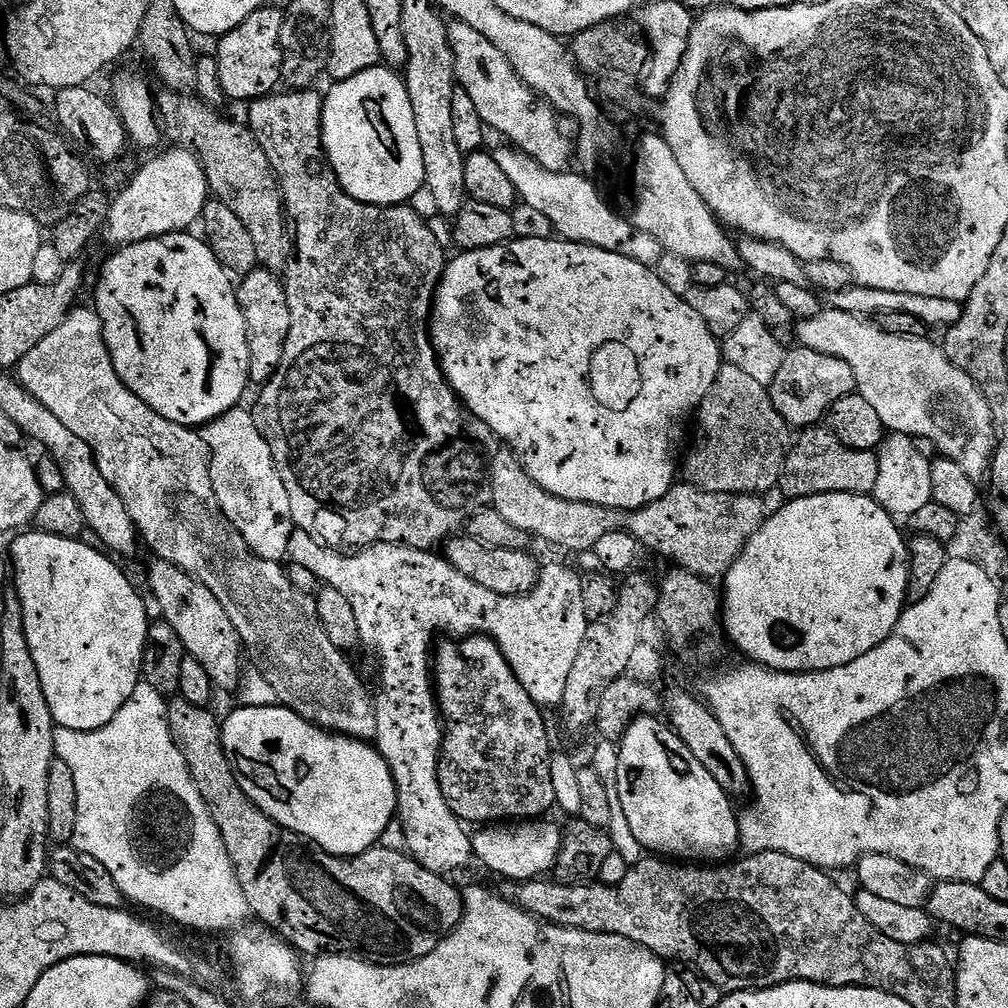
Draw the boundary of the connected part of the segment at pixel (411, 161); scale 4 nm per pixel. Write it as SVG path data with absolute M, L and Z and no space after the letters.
M377 66L370 70L362 70L362 74L354 74L354 78L341 80L331 85L332 89L324 96L324 149L328 155L330 166L346 194L363 204L402 204L407 205L412 195L424 186L424 163L422 162L422 146L418 146L418 129L414 126L414 106L410 106L410 94L403 79L387 66Z

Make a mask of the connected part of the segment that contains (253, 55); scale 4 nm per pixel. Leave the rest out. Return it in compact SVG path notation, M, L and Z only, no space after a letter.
M275 6L259 8L234 30L219 37L220 49L214 52L218 62L218 78L229 101L251 102L261 96L270 96L281 87L282 50L280 35L284 25L284 12Z

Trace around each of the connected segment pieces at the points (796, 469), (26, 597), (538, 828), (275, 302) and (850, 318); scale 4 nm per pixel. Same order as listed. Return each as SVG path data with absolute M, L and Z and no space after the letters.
M813 426L799 433L796 445L787 449L784 469L780 475L779 491L785 492L788 500L800 496L817 496L831 492L845 492L867 496L878 482L879 455L875 451L854 450L842 442L824 426Z
M83 539L65 540L62 546L56 547L60 548L16 548L10 552L10 564L14 569L14 590L20 595L30 654L34 654L34 666L38 666L38 678L42 678L42 694L46 694L53 721L66 730L93 732L106 726L114 718L114 714L118 714L118 710L126 706L130 694L134 694L134 690L142 683L144 647L150 621L146 616L141 593L136 592L135 586L128 581L127 574L115 564L117 561L111 555L105 554L99 547L85 543Z
M551 820L502 822L481 827L472 836L472 851L494 873L510 882L539 879L547 875L556 864L561 850L563 829Z
M257 267L251 274L243 277L235 285L235 289L238 306L242 310L242 318L246 318L246 338L250 346L250 374L248 379L253 385L262 386L274 373L280 370L282 350L286 350L286 338L290 334L290 306L286 298L286 290L277 273L268 272L261 267Z
M825 307L819 314L809 320L799 321L796 325L796 339L799 347L818 350L822 354L830 354L834 358L842 358L854 370L856 392L882 418L885 429L889 433L900 432L917 441L929 440L937 448L939 455L945 460L958 462L966 474L977 482L989 475L992 466L992 453L996 450L996 419L992 416L990 402L982 394L982 390L950 358L946 358L943 347L939 343L931 344L931 339L902 338L898 334L886 334L879 323L871 319L855 316L837 308Z

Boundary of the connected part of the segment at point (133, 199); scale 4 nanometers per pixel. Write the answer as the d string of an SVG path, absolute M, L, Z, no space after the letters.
M179 146L169 147L169 152L148 160L132 176L132 181L121 190L111 201L108 210L108 222L106 225L106 237L112 246L125 244L137 244L150 238L158 238L166 234L189 231L192 223L199 221L203 214L203 208L209 202L210 189L208 179L204 173L204 163L190 148Z

